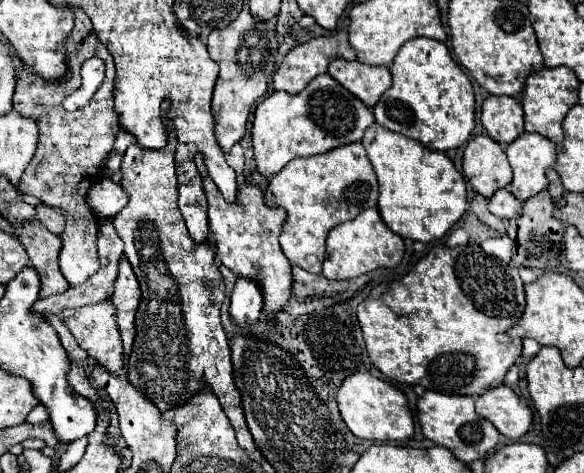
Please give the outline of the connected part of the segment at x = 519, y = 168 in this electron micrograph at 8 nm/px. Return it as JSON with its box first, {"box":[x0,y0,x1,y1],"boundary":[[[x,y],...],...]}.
{"box":[505,132,557,200],"boundary":[[[523,132],[505,150],[513,168],[511,194],[517,200],[527,200],[547,188],[547,168],[557,162],[557,146],[541,134]]]}

